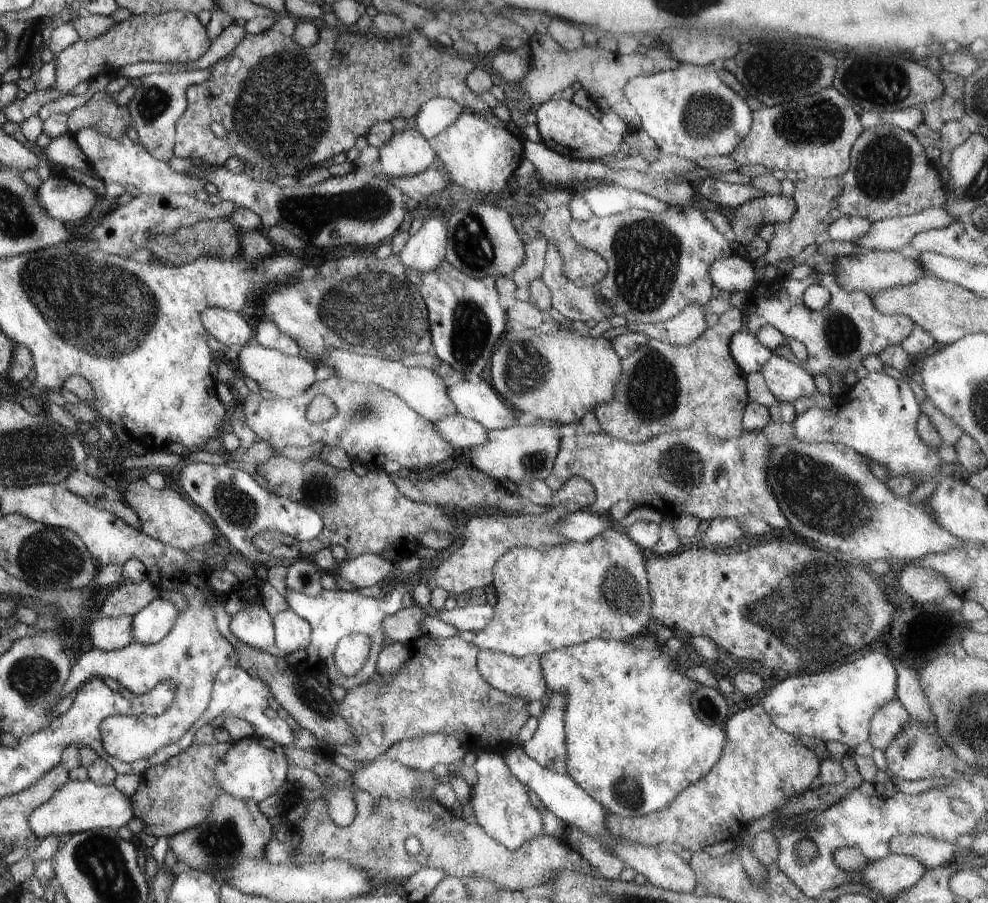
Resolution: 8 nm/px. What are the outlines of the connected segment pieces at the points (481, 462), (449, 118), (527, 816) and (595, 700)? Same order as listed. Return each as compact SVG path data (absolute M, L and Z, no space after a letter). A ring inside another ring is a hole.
M535 422L531 426L509 426L503 430L485 432L485 442L471 448L471 466L489 474L499 484L509 480L513 484L529 480L545 480L553 470L555 456L559 454L561 436L557 434L557 424Z
M447 98L425 100L419 106L419 110L415 112L415 130L427 142L431 142L435 136L439 136L439 132L449 128L461 112L465 112L465 110Z
M477 750L477 760L473 764L475 770L475 786L469 790L469 802L473 808L475 824L497 844L501 844L507 850L519 848L523 842L537 838L543 834L543 816L539 814L537 808L529 804L529 792L525 786L513 778L509 772L507 764L503 762L501 754L493 752L479 752Z
M589 640L585 644L577 644L577 646L569 646L569 648L561 648L561 650L553 650L547 652L539 658L541 664L541 672L543 672L543 682L547 684L549 690L553 692L561 692L563 698L567 698L565 702L565 716L563 716L563 728L565 728L565 768L567 768L567 776L577 784L577 788L581 788L591 800L595 800L597 804L601 804L601 808L607 814L615 814L621 818L633 818L633 816L645 816L649 812L655 812L659 808L665 808L679 792L683 792L683 788L689 788L691 784L697 784L697 780L701 780L717 762L723 746L725 746L725 732L719 726L705 726L701 724L689 702L691 696L697 688L695 682L691 682L689 678L685 678L683 674L679 674L673 666L677 664L677 658L673 654L669 654L665 648L655 648L655 650L637 650L627 642L615 642L615 640Z

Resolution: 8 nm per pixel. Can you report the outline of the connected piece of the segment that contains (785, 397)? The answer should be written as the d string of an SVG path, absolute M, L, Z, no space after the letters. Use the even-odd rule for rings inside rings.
M767 354L765 364L757 370L771 392L775 402L795 402L801 396L811 396L817 388L813 384L813 378L801 370L797 364L789 362L783 356Z

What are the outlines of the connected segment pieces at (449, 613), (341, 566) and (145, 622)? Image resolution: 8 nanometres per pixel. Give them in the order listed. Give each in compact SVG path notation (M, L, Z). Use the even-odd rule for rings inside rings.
M467 606L467 608L453 608L453 610L439 610L431 612L437 620L453 626L457 632L479 632L487 626L493 616L493 606Z
M361 554L355 558L345 558L343 562L335 564L331 576L339 576L341 580L353 584L353 588L361 590L375 586L379 580L385 580L391 568L395 568L395 564L385 562L381 556Z
M155 598L153 602L149 602L143 610L139 610L133 616L131 638L135 640L135 644L137 642L139 644L159 642L173 628L177 614L179 614L179 610L169 600Z

